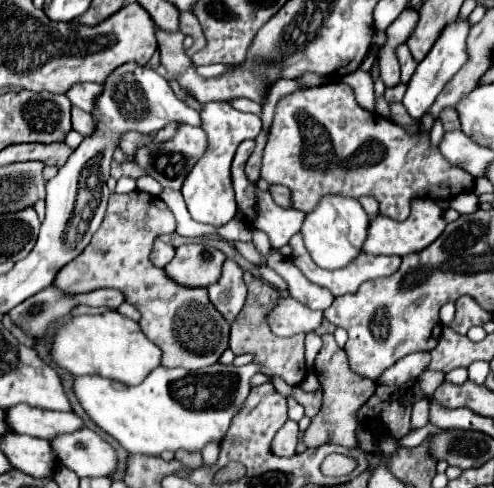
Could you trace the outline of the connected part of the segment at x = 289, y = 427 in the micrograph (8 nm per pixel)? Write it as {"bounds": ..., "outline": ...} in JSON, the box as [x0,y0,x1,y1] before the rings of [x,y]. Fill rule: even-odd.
{"bounds":[271,420,299,456],"outline":[[[287,420],[283,428],[275,434],[271,448],[277,452],[277,456],[293,456],[297,444],[299,444],[299,426],[297,422]]]}

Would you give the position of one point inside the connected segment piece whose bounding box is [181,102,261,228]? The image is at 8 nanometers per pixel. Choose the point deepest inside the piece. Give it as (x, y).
(208, 190)

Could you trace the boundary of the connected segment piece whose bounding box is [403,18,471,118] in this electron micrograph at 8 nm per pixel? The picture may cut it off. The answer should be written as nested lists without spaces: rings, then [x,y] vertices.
[[[457,18],[455,22],[447,24],[441,30],[439,38],[435,40],[433,48],[429,50],[429,54],[419,62],[413,78],[407,84],[407,92],[405,92],[405,98],[403,98],[403,106],[407,108],[407,112],[413,118],[421,118],[427,112],[427,108],[435,102],[439,92],[445,88],[445,84],[467,64],[467,60],[469,60],[469,54],[467,54],[469,30],[471,30],[471,22],[467,18],[465,20]]]

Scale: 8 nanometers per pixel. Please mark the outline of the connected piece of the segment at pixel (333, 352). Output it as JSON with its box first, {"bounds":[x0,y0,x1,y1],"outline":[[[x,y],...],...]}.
{"bounds":[303,334,375,448],"outline":[[[325,334],[321,338],[323,338],[323,348],[319,350],[317,360],[315,360],[315,372],[317,372],[319,382],[323,384],[323,408],[311,420],[311,426],[305,430],[303,442],[309,448],[317,448],[323,442],[355,446],[357,444],[355,430],[357,430],[357,420],[359,420],[357,412],[367,402],[367,398],[375,392],[375,382],[371,382],[363,376],[355,376],[355,372],[351,372],[347,368],[345,350],[337,346],[333,334]]]}

